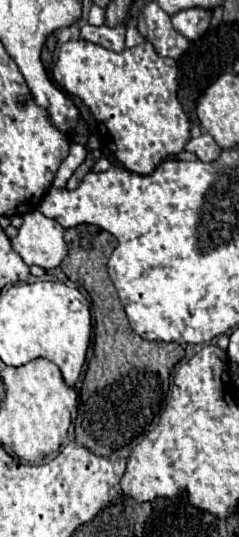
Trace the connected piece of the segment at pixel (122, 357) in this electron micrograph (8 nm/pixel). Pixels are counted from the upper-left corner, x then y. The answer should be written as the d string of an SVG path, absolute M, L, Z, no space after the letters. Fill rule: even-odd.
M77 225L65 231L65 241L69 255L63 259L61 269L91 295L99 341L95 343L95 355L89 361L79 397L75 441L95 455L109 457L147 431L169 391L169 375L181 361L183 347L179 343L145 341L129 329L123 305L107 275L107 261L117 247L117 239L111 233L97 225Z

